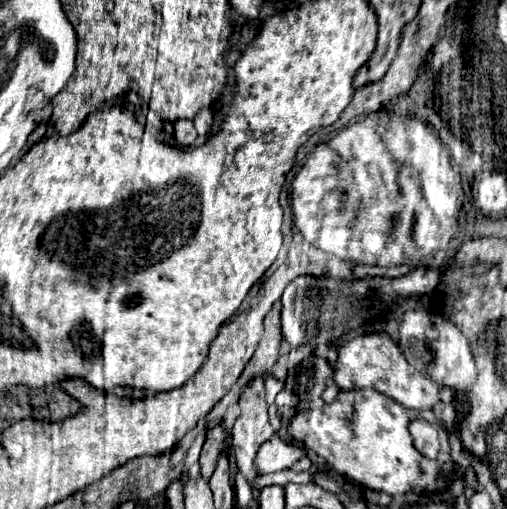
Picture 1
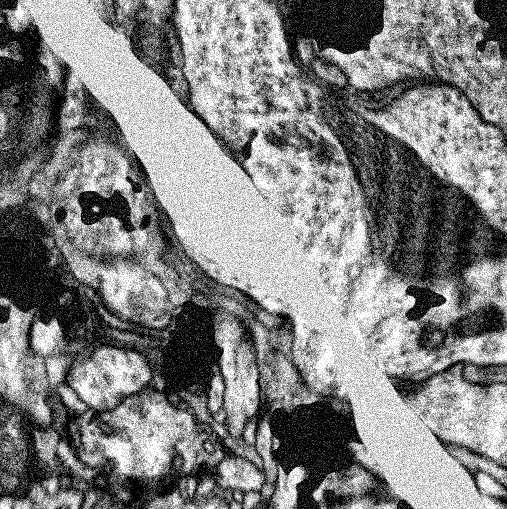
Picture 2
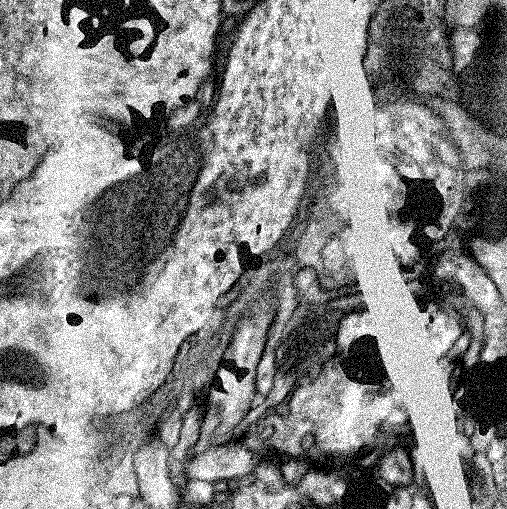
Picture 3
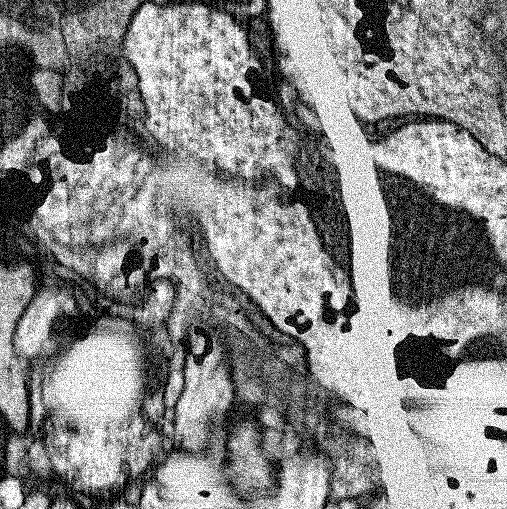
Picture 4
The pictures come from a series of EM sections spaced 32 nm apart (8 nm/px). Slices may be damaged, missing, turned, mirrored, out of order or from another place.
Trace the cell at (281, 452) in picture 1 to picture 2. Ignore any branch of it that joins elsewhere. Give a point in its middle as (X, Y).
(232, 472)

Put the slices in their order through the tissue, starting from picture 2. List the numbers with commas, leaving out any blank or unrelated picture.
2, 3, 4, 1

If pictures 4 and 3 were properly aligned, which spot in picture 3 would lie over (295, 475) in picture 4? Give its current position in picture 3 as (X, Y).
(160, 468)

